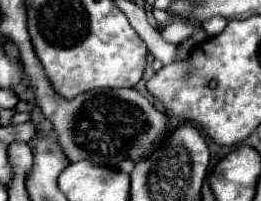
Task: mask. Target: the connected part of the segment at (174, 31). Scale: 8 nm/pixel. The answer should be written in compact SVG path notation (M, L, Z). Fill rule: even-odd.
M174 17L172 23L162 31L162 37L164 37L166 41L170 41L170 43L182 43L184 39L192 37L199 28L202 28L202 26L184 23L182 19Z

